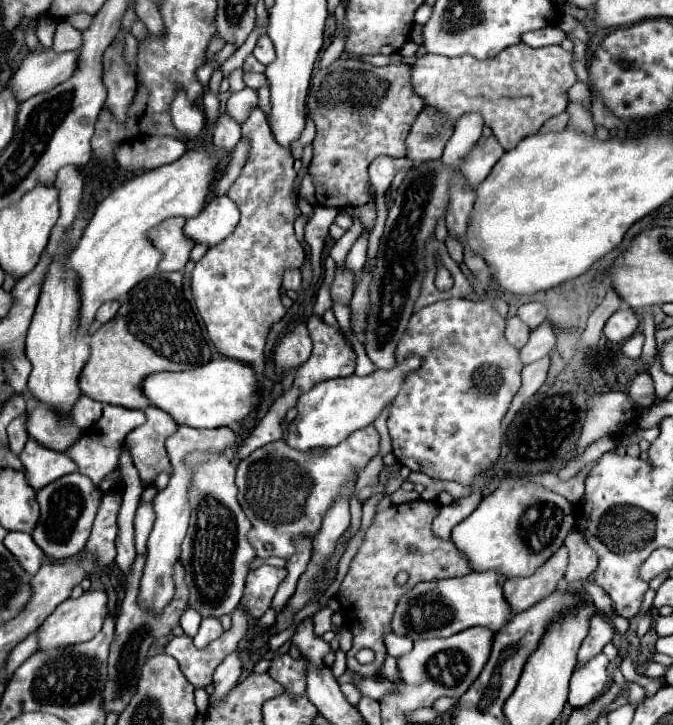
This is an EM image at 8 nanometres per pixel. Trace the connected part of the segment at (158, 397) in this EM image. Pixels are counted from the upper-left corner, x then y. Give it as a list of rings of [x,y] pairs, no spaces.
[[[220,357],[194,371],[154,373],[144,379],[142,387],[150,403],[170,413],[178,425],[196,429],[218,429],[240,423],[258,409],[262,397],[258,395],[256,381],[258,379],[252,367],[228,357]]]

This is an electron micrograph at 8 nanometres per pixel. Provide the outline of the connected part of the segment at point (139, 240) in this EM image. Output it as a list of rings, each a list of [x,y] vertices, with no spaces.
[[[204,147],[186,151],[180,161],[138,173],[120,183],[94,211],[66,267],[76,273],[80,291],[80,329],[88,329],[104,301],[116,301],[136,283],[150,277],[160,263],[160,251],[148,241],[148,229],[168,217],[196,217],[206,203],[216,173],[216,155]]]

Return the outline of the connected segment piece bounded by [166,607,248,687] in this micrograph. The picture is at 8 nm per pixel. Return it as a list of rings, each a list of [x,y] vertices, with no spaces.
[[[238,607],[232,613],[232,629],[228,629],[220,639],[212,641],[208,647],[196,649],[192,637],[180,635],[172,637],[172,641],[166,645],[166,653],[180,663],[182,673],[194,687],[208,687],[212,683],[216,667],[230,653],[234,653],[234,649],[238,649],[240,641],[246,635],[246,629],[248,629],[248,613],[244,613],[244,609]]]

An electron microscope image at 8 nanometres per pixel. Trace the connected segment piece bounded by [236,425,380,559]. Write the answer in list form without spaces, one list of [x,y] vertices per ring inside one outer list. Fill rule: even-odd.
[[[368,425],[336,447],[302,453],[290,449],[284,441],[274,441],[240,461],[236,469],[238,503],[252,523],[248,541],[254,547],[256,557],[266,559],[276,555],[288,559],[294,553],[294,535],[308,533],[308,537],[314,537],[332,497],[338,497],[340,493],[354,495],[354,481],[366,463],[378,453],[378,439],[380,435],[374,425]],[[266,543],[272,545],[272,551],[266,549]]]

